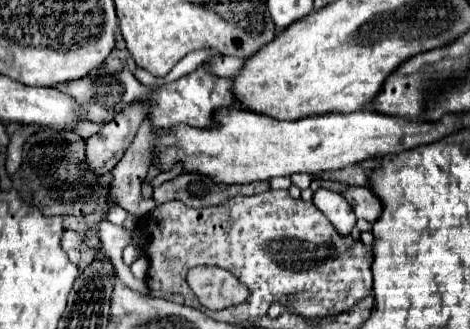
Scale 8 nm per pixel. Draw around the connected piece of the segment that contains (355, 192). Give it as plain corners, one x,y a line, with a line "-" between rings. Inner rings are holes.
351,186
343,192
343,196
351,204
355,216
367,220
369,224
377,222
377,218
383,212
381,200
373,194
373,190
369,186

